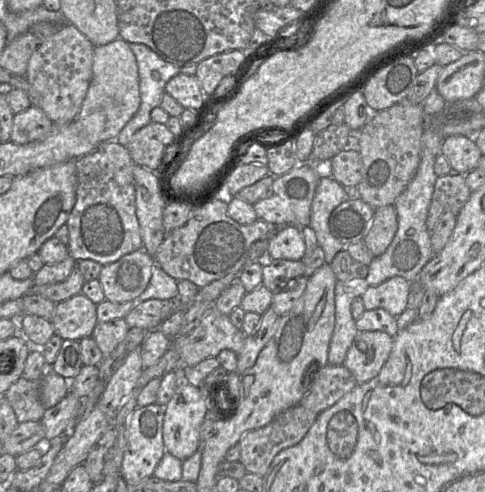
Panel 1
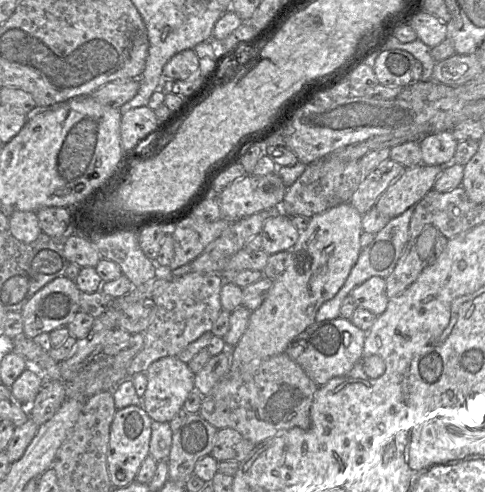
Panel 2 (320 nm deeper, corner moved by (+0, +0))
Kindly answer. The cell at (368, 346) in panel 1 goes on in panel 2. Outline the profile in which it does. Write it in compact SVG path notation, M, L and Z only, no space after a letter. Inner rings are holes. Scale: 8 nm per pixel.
M349 319L314 322L289 344L285 353L298 363L319 387L335 377L347 375L362 355L366 333Z

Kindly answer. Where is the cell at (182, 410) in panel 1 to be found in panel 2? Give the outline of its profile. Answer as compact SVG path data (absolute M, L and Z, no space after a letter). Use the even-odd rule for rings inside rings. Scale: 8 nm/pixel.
M168 356L153 362L145 375L147 388L142 399L143 409L152 421L169 423L183 409L187 397L194 391L194 374L178 357Z

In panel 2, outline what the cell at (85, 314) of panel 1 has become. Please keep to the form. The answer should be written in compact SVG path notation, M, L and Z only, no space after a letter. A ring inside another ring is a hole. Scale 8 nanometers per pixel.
M65 276L45 285L21 309L24 335L30 339L41 333L67 327L80 311L81 291Z

